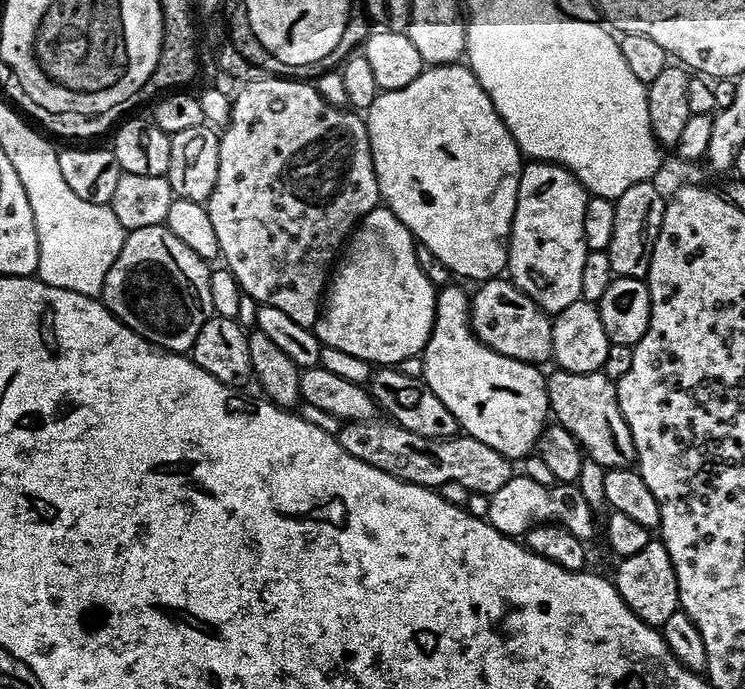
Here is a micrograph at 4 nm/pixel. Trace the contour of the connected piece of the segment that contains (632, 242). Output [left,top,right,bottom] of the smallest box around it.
[607,180,666,278]

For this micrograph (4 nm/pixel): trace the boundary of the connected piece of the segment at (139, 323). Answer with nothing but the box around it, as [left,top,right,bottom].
[102,224,214,353]

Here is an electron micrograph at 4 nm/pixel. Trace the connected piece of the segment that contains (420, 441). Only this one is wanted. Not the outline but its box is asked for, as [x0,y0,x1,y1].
[335,419,514,497]

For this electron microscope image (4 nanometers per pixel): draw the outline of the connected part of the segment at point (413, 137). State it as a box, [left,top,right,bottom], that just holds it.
[366,63,522,282]

